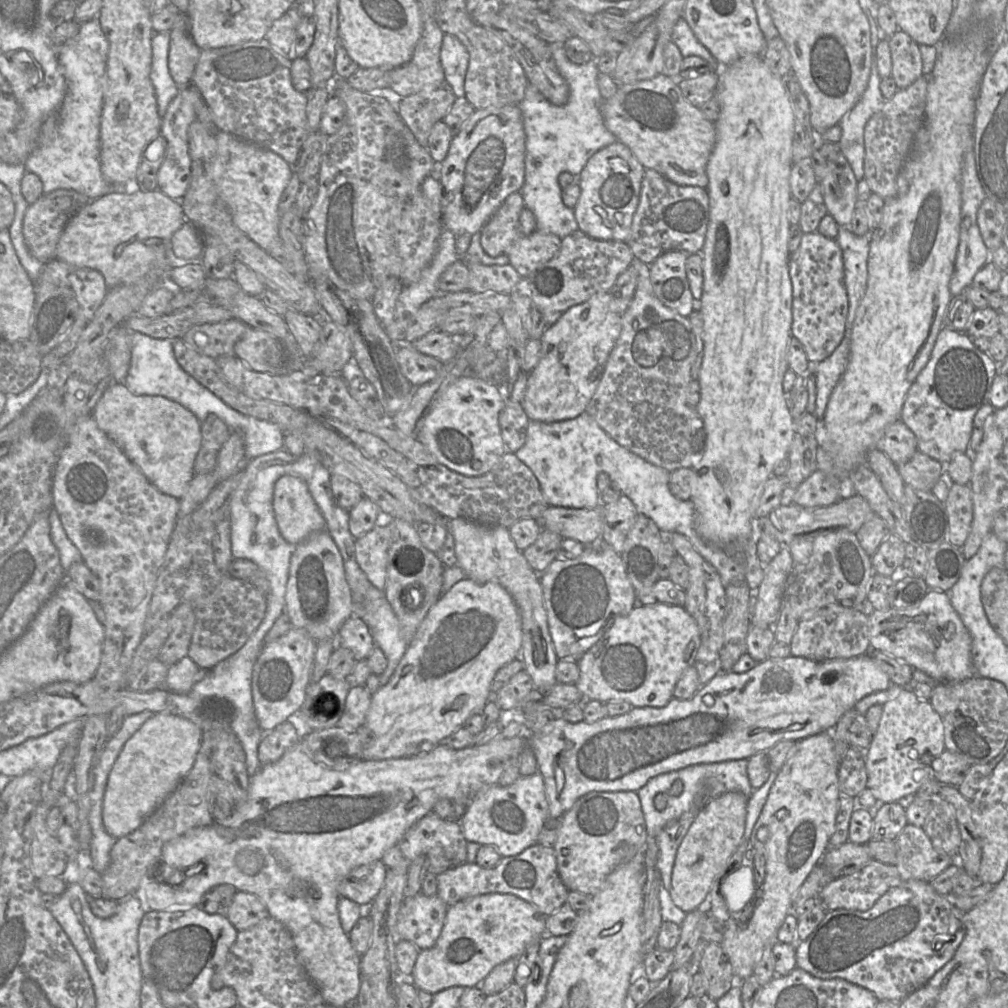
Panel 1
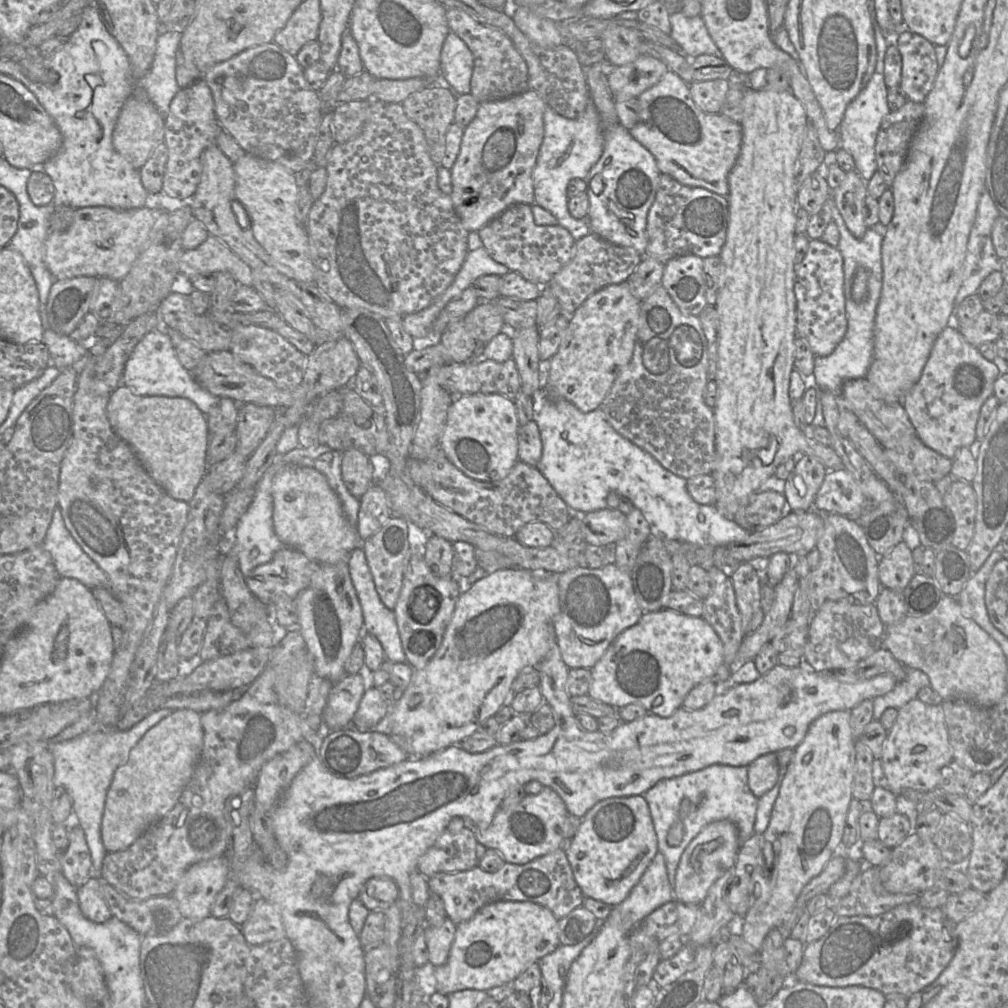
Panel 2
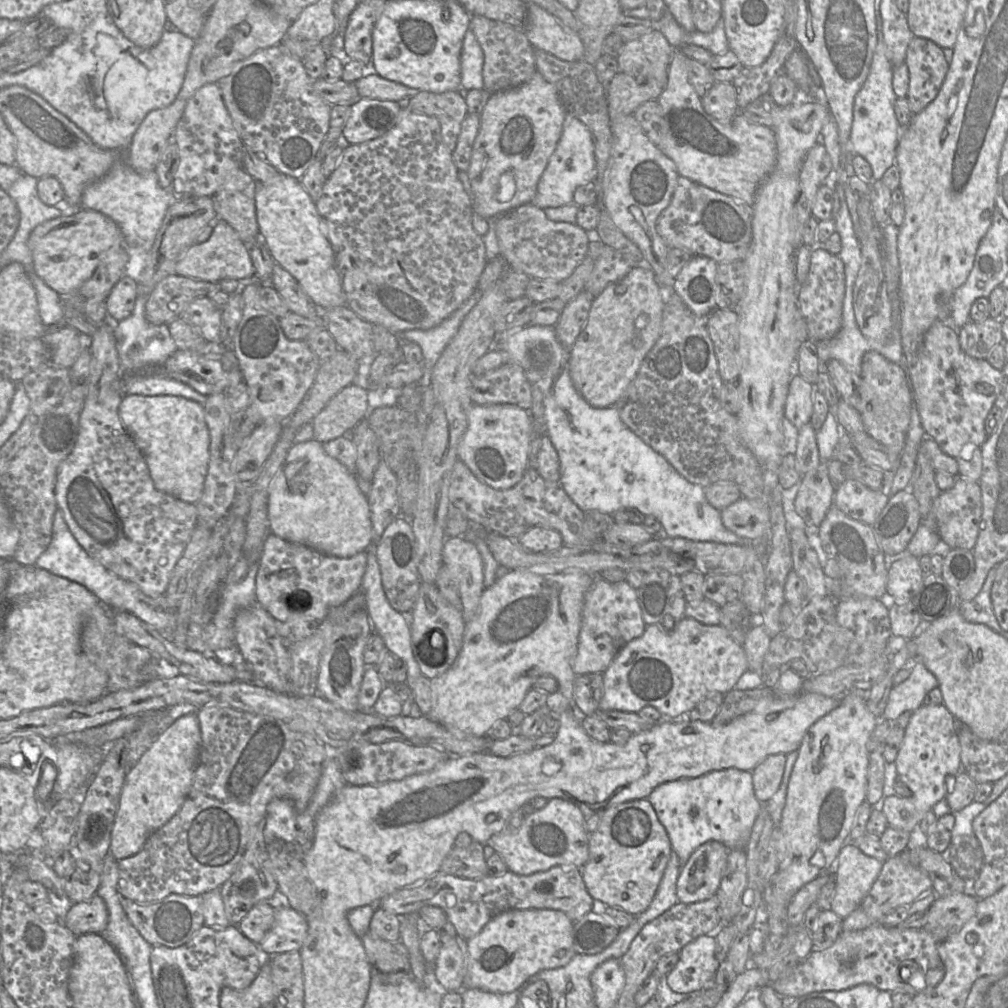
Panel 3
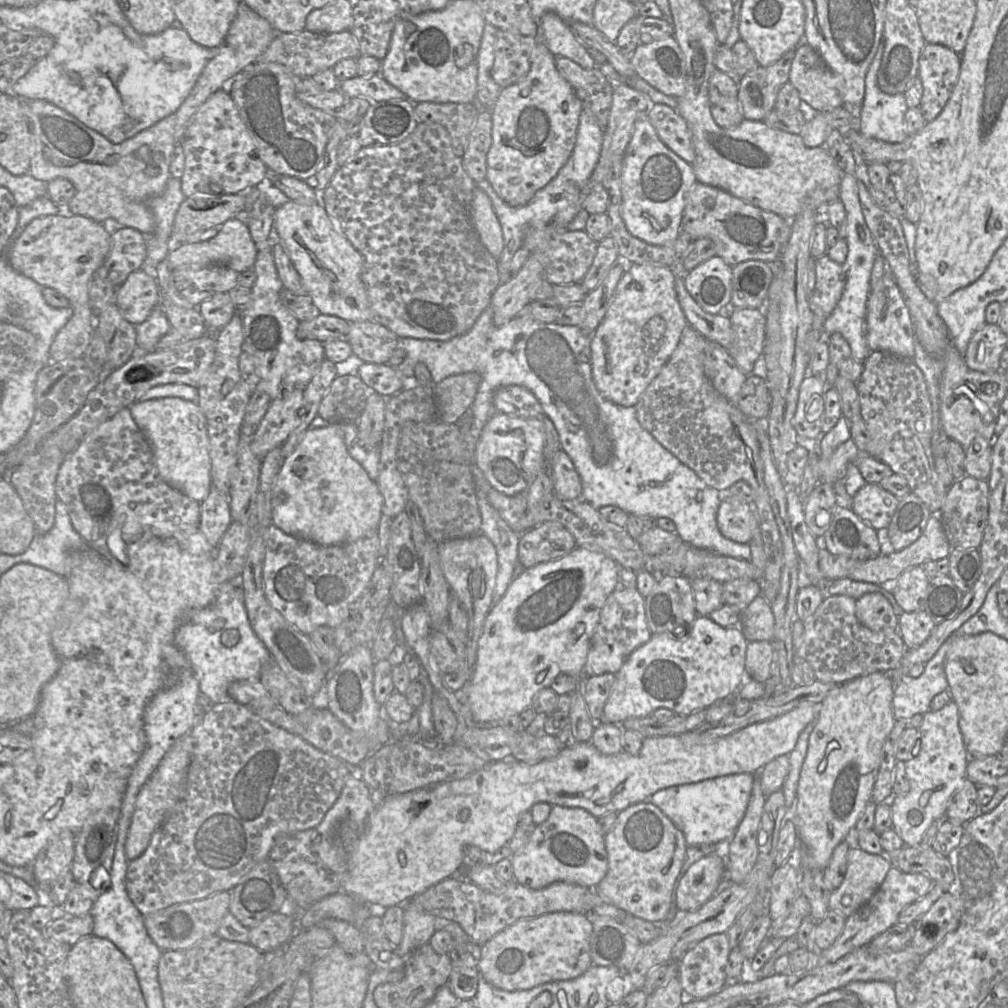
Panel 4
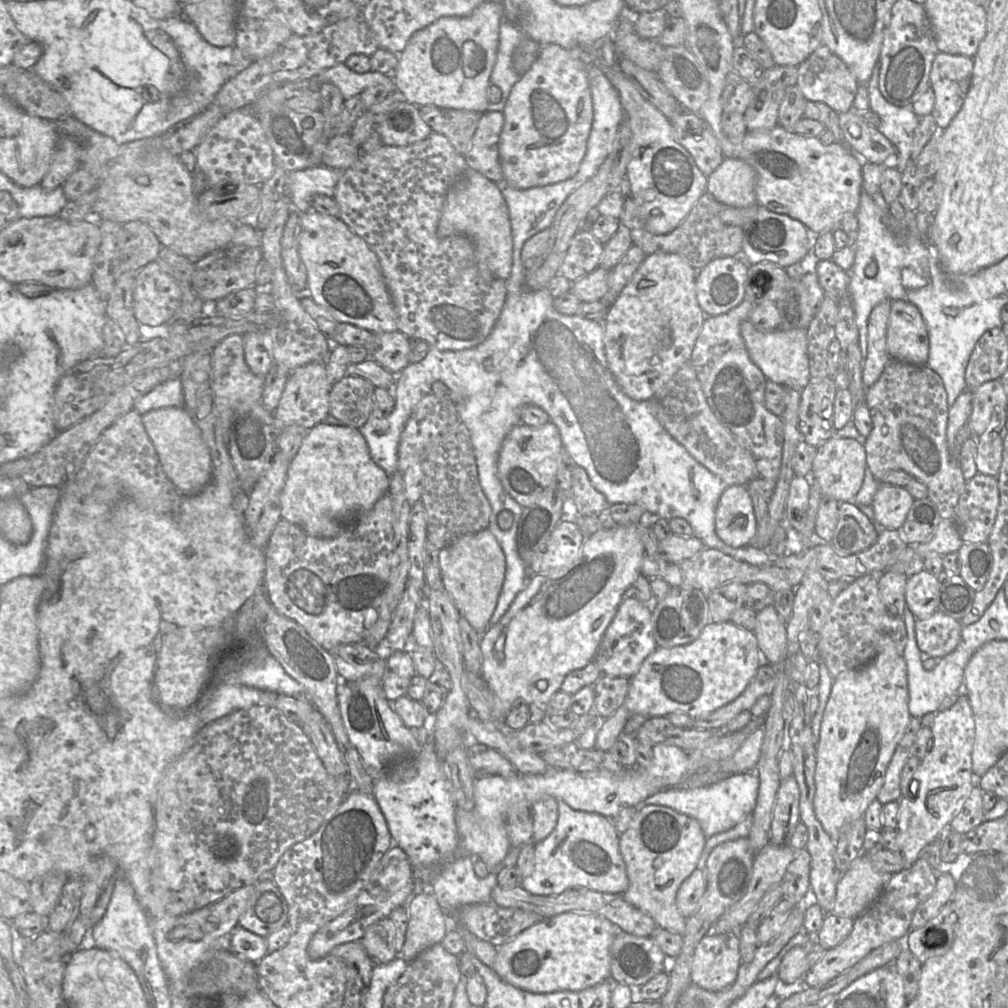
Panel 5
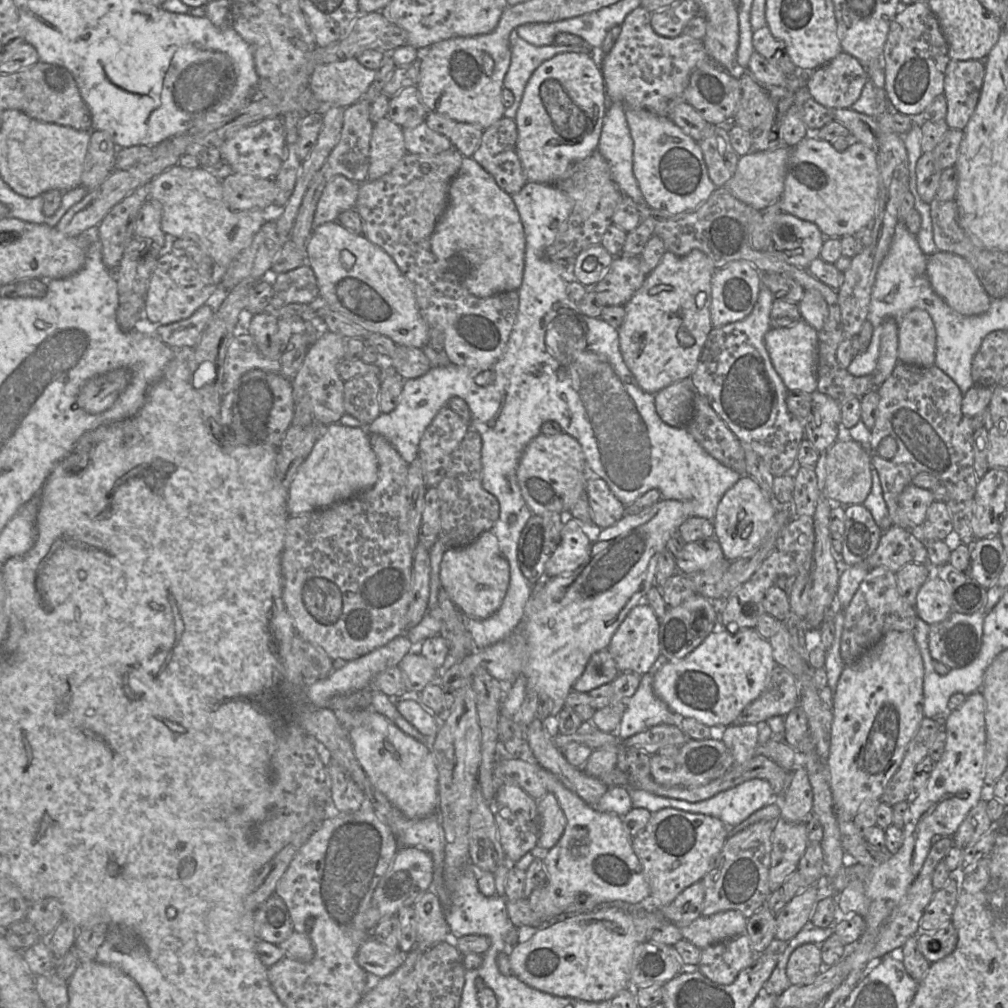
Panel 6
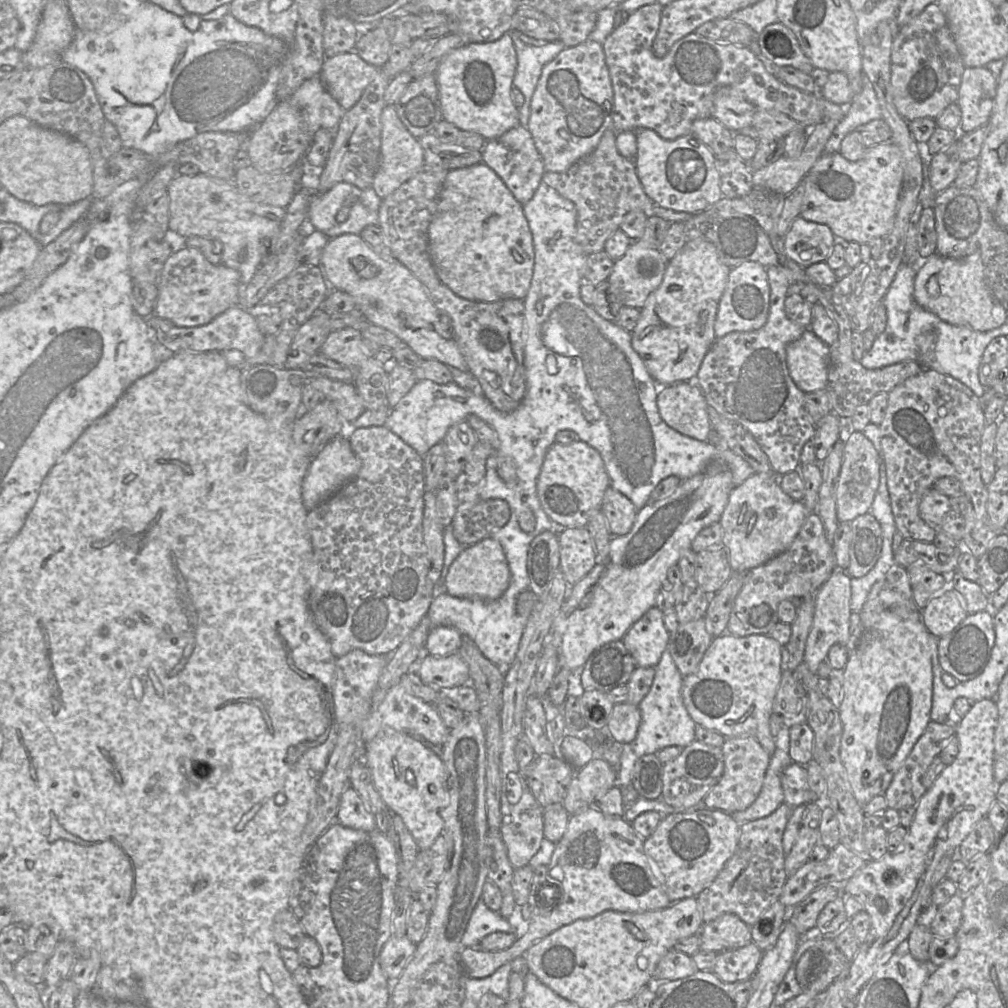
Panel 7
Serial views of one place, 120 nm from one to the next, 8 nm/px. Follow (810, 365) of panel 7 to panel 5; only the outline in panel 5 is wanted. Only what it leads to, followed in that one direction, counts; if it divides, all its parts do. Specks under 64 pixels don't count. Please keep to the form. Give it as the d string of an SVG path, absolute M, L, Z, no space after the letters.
M744 321L741 324L740 332L751 360L767 379L783 387L801 391L809 383L811 376L805 328L776 329L764 332L755 328L749 321Z

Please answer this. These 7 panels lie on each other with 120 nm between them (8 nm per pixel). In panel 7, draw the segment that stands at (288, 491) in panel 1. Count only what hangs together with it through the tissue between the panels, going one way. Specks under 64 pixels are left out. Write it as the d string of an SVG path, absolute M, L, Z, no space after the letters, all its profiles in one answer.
M338 435L312 459L302 482L305 508L313 510L355 478L361 461L353 452L348 437Z

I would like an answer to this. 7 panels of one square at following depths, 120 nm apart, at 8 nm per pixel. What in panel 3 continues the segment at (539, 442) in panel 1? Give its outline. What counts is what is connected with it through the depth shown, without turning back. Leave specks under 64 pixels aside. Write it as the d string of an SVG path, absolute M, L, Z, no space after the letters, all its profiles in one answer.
M526 325L498 337L497 347L508 356L508 361L523 368L529 382L539 385L545 403L547 434L560 460L560 485L583 511L597 510L613 514L622 509L636 508L645 515L654 516L663 527L663 533L672 538L693 541L712 541L724 544L746 545L751 540L741 538L722 523L720 510L706 500L704 487L681 476L665 457L656 452L628 428L615 407L595 408L575 389L570 376L570 349L558 341L554 327Z

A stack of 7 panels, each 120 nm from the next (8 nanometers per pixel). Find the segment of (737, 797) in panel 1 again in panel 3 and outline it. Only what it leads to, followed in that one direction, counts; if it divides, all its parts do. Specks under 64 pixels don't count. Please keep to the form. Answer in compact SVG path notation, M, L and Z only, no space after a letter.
M714 840L699 846L682 866L679 873L676 884L678 901L690 904L705 901L714 896L727 866L728 853L729 849L723 843Z

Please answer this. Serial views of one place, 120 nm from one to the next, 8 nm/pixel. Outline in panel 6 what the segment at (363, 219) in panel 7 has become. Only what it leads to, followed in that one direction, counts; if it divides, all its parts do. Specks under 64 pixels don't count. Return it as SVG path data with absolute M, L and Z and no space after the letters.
M342 175L332 177L326 184L313 218L313 227L335 222L339 214L355 208L359 185Z

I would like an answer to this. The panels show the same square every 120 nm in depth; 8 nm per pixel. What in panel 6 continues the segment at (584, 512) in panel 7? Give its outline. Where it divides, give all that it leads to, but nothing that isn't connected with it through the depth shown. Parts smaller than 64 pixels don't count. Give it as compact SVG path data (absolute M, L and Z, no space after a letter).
M566 432L555 436L539 434L525 448L517 469L522 496L532 514L570 514L580 495L586 492L589 469L579 442Z

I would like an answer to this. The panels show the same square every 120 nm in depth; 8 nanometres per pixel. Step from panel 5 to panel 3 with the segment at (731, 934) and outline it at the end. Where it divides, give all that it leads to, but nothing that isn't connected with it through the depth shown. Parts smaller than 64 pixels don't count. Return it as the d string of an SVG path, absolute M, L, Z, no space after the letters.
M704 934L686 944L675 967L665 976L669 988L676 993L691 994L713 985L719 961L715 956L713 934Z

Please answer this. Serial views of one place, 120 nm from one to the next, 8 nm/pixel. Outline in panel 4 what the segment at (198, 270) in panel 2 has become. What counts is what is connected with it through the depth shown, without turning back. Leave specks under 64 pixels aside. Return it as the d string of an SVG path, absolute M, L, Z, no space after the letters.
M235 217L224 222L220 231L209 240L174 245L172 250L168 252L167 261L173 269L182 266L205 267L222 264L238 273L243 273L253 268L257 254L258 250L252 240L247 224Z

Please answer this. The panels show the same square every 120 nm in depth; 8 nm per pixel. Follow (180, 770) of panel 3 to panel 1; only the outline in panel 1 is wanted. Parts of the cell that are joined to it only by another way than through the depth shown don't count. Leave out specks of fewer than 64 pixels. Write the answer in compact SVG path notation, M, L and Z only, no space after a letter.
M154 713L125 743L108 776L102 805L105 830L115 840L124 837L153 814L185 778L200 748L202 730L192 721L175 714Z

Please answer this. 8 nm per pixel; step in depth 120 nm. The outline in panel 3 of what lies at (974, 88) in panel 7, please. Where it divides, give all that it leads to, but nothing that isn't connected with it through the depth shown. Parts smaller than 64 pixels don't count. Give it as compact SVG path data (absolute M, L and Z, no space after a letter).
M914 36L906 50L905 64L909 72L906 98L911 112L918 114L938 95L949 63L940 46Z

